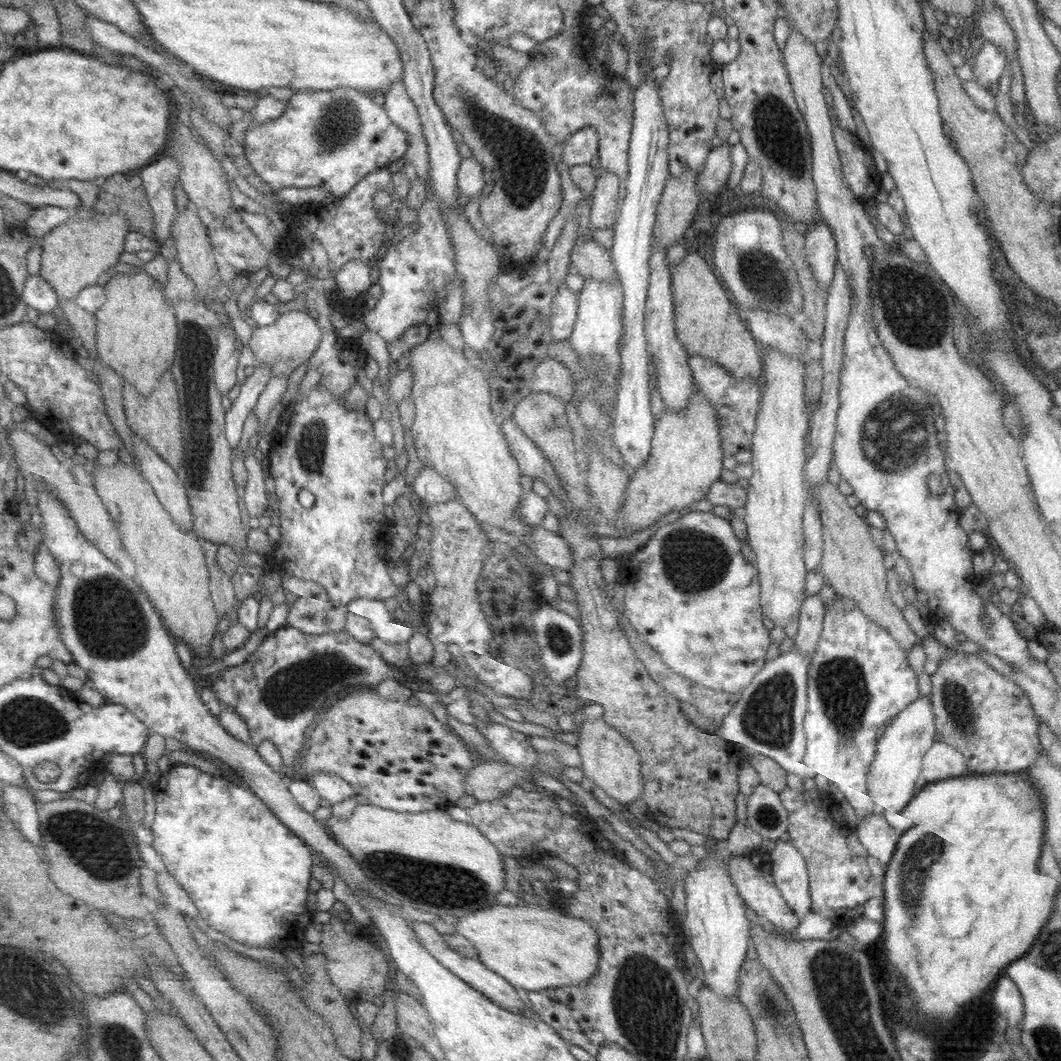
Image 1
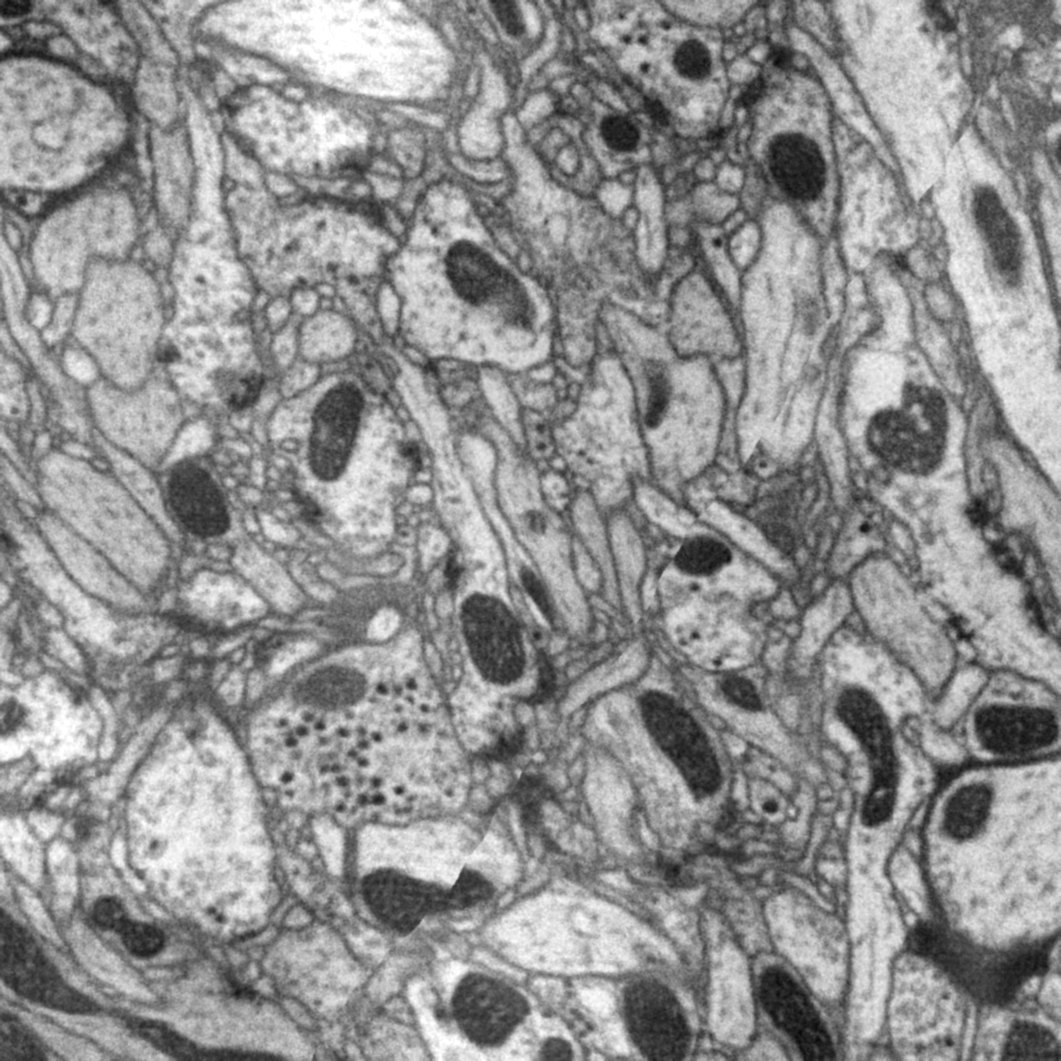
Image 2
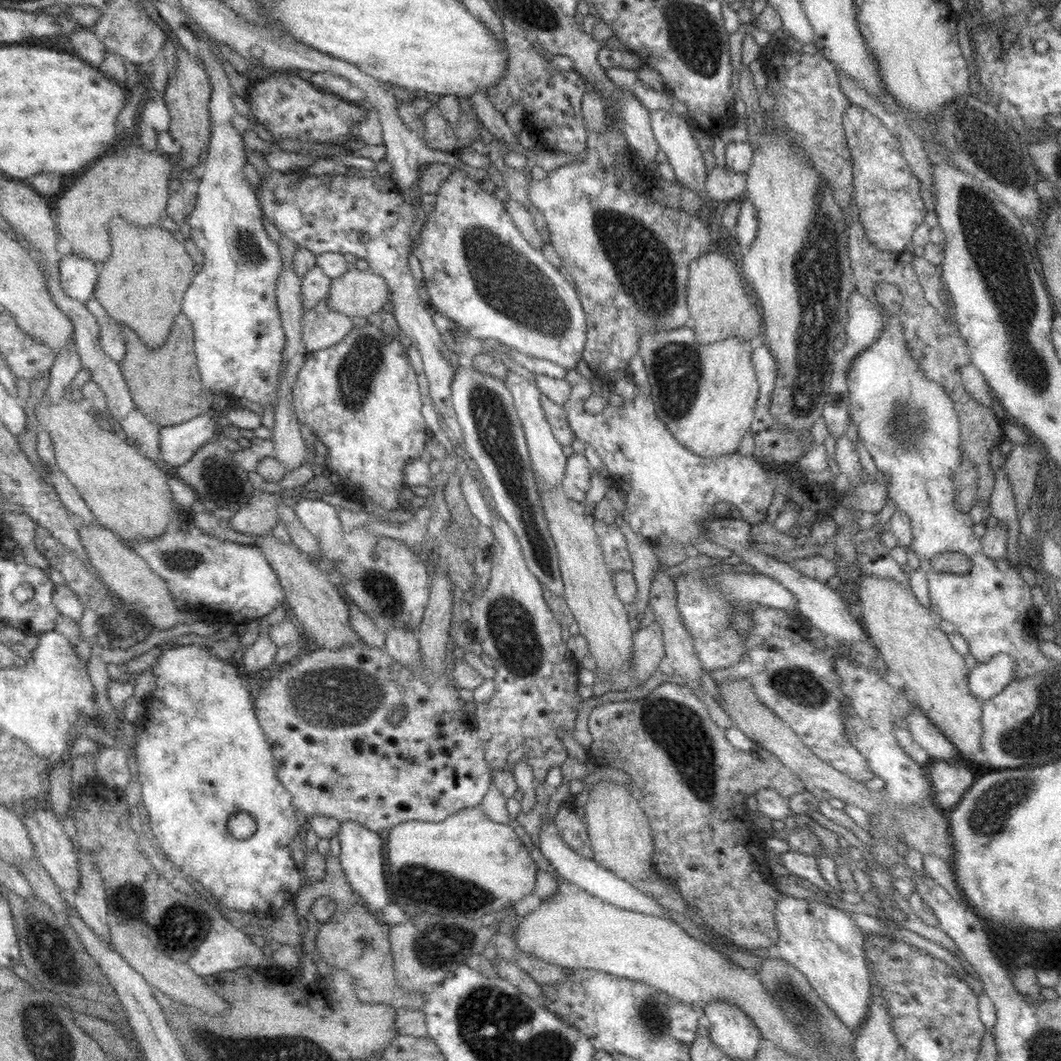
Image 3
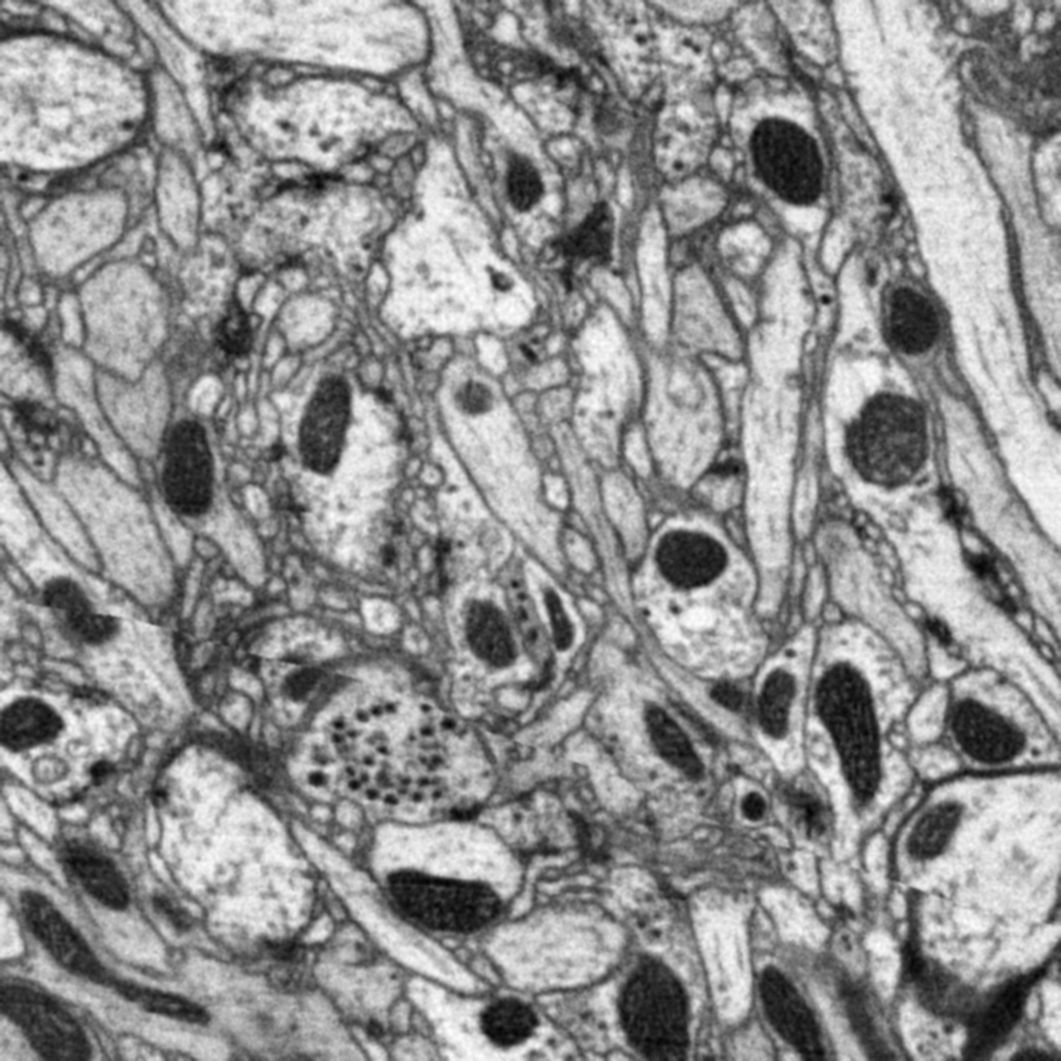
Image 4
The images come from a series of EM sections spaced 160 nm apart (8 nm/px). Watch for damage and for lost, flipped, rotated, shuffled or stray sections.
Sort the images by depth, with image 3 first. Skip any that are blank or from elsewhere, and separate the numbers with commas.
3, 2, 4, 1

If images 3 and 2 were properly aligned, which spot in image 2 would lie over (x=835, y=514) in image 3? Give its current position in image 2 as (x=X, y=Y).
(x=831, y=510)

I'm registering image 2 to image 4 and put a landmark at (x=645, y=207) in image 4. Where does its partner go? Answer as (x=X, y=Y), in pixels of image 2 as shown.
(x=648, y=220)

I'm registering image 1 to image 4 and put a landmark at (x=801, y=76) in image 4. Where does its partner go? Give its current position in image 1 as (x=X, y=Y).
(x=793, y=55)

